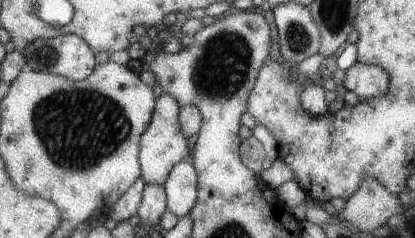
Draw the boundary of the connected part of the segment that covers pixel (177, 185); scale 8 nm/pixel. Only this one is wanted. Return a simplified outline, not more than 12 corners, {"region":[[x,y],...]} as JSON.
{"region":[[189,159],[175,163],[162,186],[166,209],[185,216],[197,198]]}

